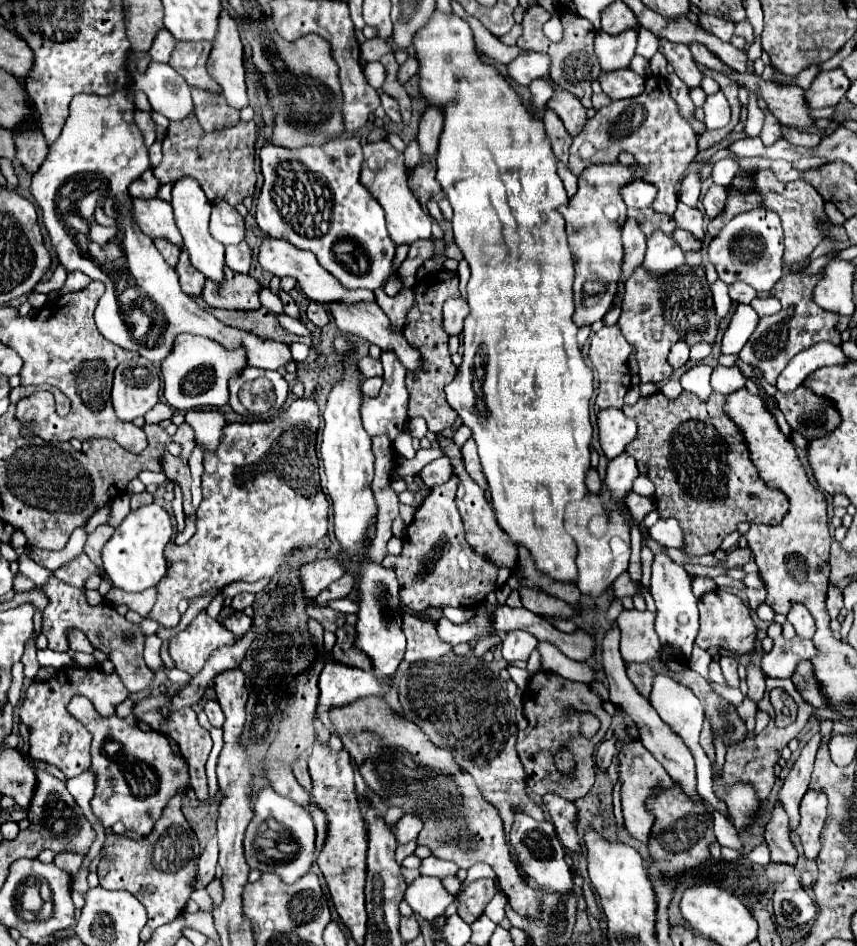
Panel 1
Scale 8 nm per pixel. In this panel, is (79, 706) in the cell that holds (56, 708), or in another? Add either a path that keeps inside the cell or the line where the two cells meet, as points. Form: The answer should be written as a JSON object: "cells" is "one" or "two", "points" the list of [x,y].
{"cells":"two","points":[[75,697],[68,703],[67,710],[71,713],[71,716],[73,716],[73,718],[76,718],[77,720]]}

